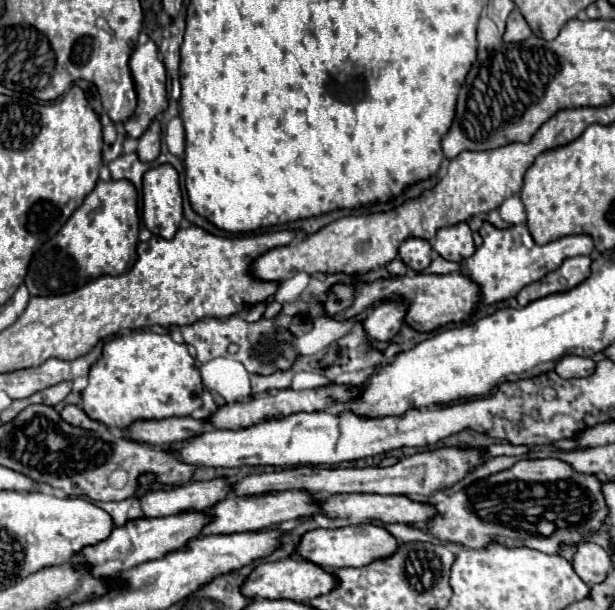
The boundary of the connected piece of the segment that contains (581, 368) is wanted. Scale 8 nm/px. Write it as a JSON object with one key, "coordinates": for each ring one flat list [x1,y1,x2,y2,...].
{"coordinates":[[565,356,563,360,557,362,555,372,561,378,579,378,589,374,589,370,593,370,595,362,591,358,581,358,581,356]]}

